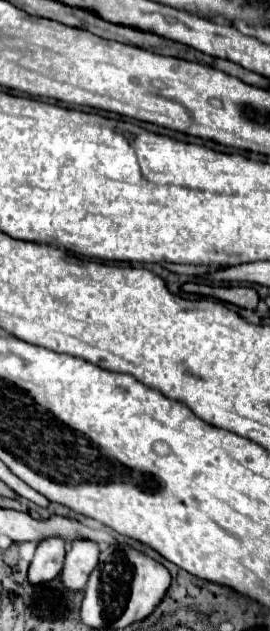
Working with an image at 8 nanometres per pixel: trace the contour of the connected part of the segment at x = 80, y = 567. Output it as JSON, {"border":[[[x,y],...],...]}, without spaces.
{"border":[[[77,538],[67,546],[67,556],[65,556],[65,566],[61,572],[61,580],[65,586],[71,590],[85,588],[87,578],[95,564],[99,562],[99,542],[89,540],[89,538]]]}

